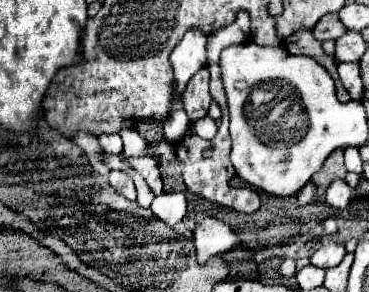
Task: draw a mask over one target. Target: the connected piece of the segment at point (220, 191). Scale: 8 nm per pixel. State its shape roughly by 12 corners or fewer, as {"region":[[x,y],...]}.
{"region":[[225,128],[203,146],[213,156],[185,160],[191,192],[237,212],[259,208],[255,188],[231,188],[231,140]]}

